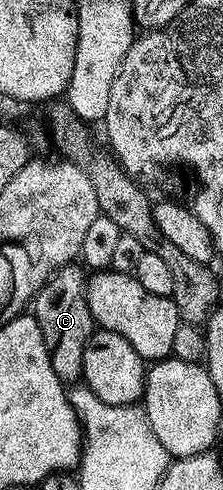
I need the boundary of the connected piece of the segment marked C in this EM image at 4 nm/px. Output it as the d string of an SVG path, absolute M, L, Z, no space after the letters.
M78 264L60 266L53 276L34 295L32 313L40 324L40 336L44 336L44 348L52 360L52 372L63 384L74 384L82 377L84 348L96 323L86 304L87 275L82 275L83 267Z

